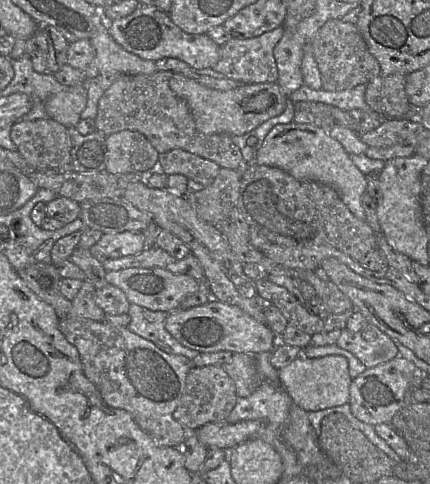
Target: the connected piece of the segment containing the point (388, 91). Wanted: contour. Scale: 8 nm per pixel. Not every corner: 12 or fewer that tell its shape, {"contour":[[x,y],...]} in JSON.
{"contour":[[379,75],[365,101],[383,120],[404,118],[406,76]]}

